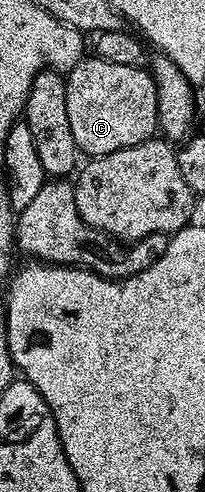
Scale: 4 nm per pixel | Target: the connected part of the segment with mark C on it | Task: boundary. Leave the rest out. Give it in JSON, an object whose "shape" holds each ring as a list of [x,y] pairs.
{"shape":[[[86,57],[79,61],[79,65],[75,65],[75,69],[71,69],[65,75],[65,88],[67,89],[67,118],[71,120],[71,134],[75,137],[75,145],[82,156],[96,157],[106,155],[107,153],[115,153],[118,149],[127,149],[131,145],[139,145],[143,141],[154,138],[158,134],[157,86],[155,85],[152,74],[144,66],[115,65],[111,61],[103,61],[96,57]]]}

